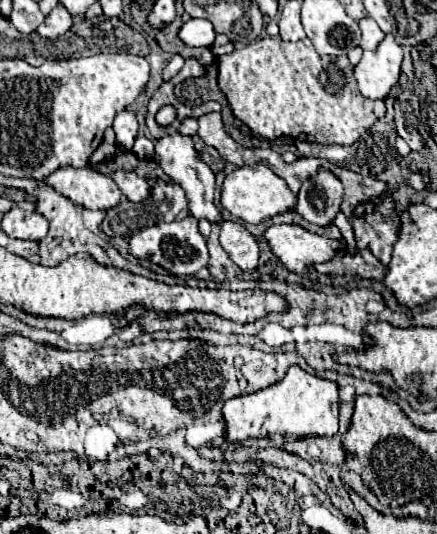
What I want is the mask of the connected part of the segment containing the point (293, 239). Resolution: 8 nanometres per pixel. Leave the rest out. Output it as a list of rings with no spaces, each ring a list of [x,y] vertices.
[[[273,225],[265,231],[271,253],[295,273],[309,273],[313,263],[329,261],[343,243],[309,233],[299,225]]]

